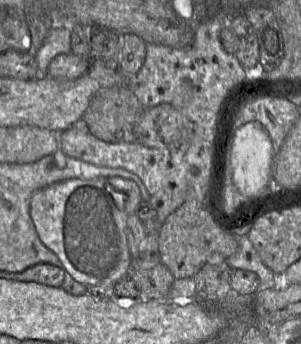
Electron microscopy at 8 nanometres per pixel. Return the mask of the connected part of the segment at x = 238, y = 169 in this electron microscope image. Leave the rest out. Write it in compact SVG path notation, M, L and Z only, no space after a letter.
M249 122L234 131L229 163L233 182L249 197L261 193L270 181L274 147L259 122Z

